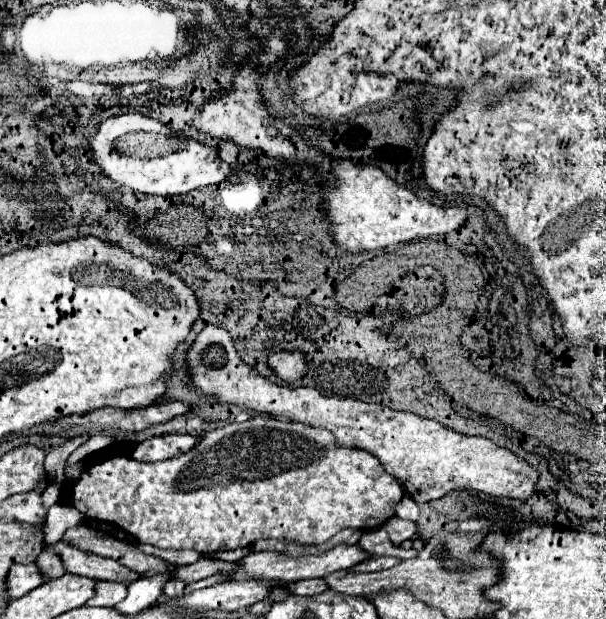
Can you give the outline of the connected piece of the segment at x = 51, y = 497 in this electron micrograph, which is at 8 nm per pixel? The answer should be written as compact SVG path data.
M49 484L47 490L41 494L43 496L43 508L49 510L59 500L59 492L61 492L61 486L59 484Z

